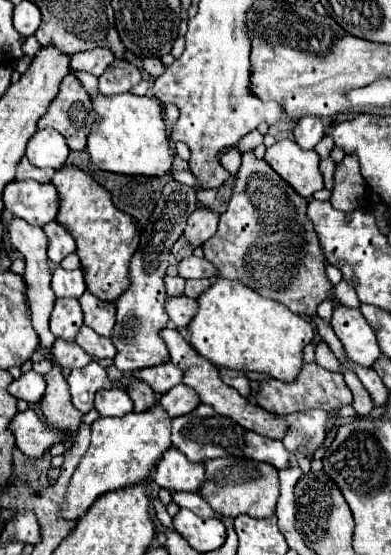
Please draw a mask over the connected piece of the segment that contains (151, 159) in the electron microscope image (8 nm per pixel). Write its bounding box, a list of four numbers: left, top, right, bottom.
[87,93,173,177]

